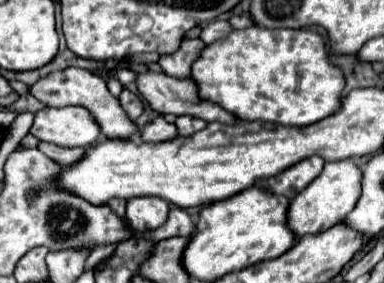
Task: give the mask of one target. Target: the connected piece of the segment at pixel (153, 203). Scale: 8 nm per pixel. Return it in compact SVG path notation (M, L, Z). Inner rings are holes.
M135 197L127 201L127 217L137 231L157 229L167 221L169 203L159 197Z

